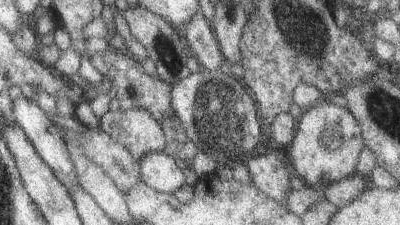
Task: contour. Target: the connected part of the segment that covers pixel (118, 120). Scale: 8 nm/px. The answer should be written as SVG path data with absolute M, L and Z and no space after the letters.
M141 110L101 114L99 130L119 142L133 160L143 160L151 152L167 150L161 126Z

